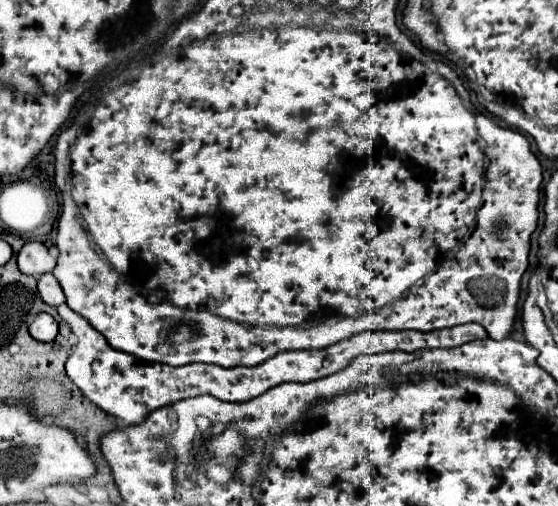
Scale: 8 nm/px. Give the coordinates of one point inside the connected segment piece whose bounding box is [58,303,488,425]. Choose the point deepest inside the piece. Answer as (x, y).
(117, 382)

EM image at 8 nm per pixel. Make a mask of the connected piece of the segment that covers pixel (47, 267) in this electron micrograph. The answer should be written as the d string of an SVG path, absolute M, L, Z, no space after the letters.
M38 241L24 243L24 247L20 249L16 259L18 259L20 271L24 275L32 275L32 277L40 277L56 267L56 259L48 253L46 245L38 243Z

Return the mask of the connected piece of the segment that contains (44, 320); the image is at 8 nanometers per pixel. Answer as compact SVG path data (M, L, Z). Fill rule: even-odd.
M40 313L40 317L36 317L30 325L30 335L40 343L50 343L58 335L58 323L48 313Z

